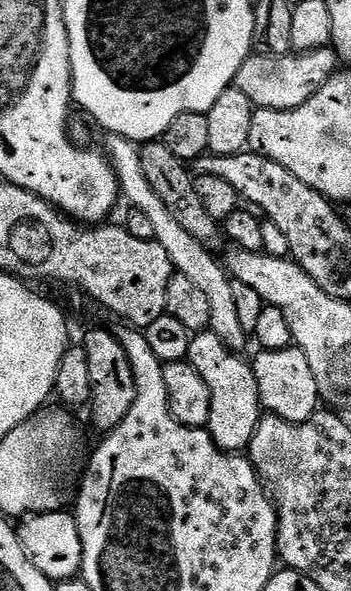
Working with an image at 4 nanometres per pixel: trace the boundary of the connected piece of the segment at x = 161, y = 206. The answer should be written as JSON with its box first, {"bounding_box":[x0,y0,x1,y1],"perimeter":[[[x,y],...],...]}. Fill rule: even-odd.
{"bounding_box":[107,136,247,348],"perimeter":[[[116,136],[110,137],[108,140],[110,142],[107,157],[113,163],[113,171],[117,173],[117,183],[124,201],[126,198],[133,205],[132,209],[136,213],[147,216],[147,220],[151,220],[153,238],[159,244],[163,244],[163,248],[167,248],[173,261],[174,271],[187,276],[187,280],[192,280],[194,284],[199,284],[199,288],[203,288],[203,293],[207,295],[207,305],[211,308],[209,326],[212,330],[228,346],[241,348],[245,342],[245,334],[247,338],[247,326],[241,323],[241,310],[237,307],[237,294],[233,291],[235,282],[229,271],[219,261],[218,255],[214,251],[199,240],[195,240],[195,236],[191,236],[191,232],[187,232],[187,228],[183,228],[183,224],[179,224],[179,220],[175,220],[175,216],[171,216],[167,204],[159,198],[155,188],[151,186],[145,175],[138,143]]]}

